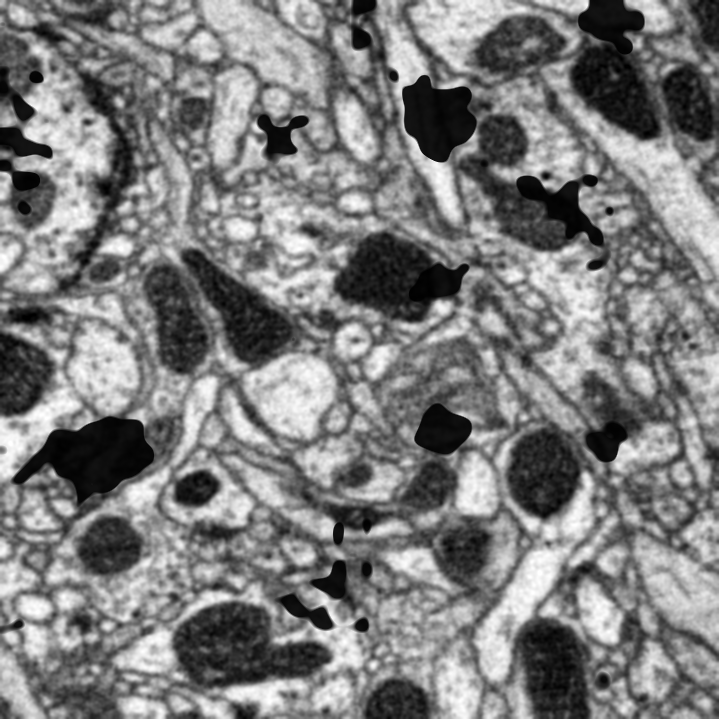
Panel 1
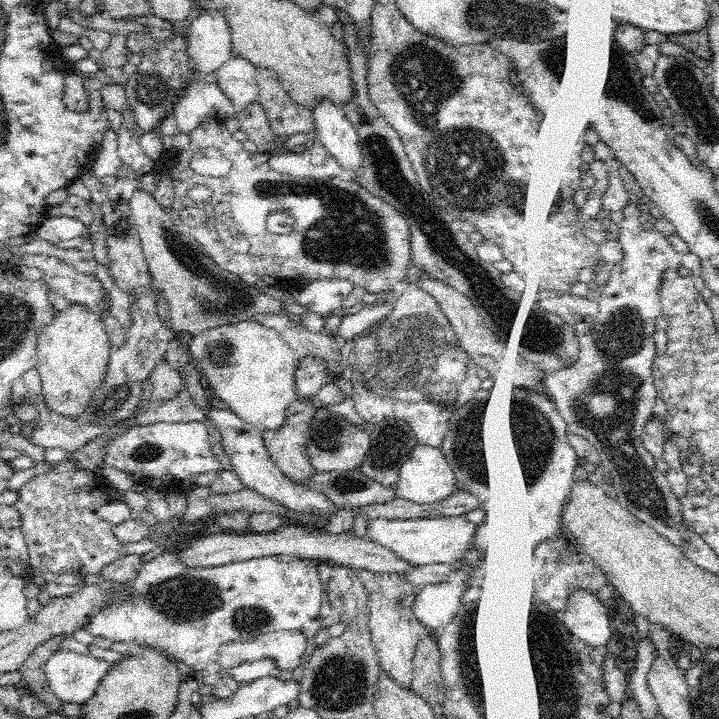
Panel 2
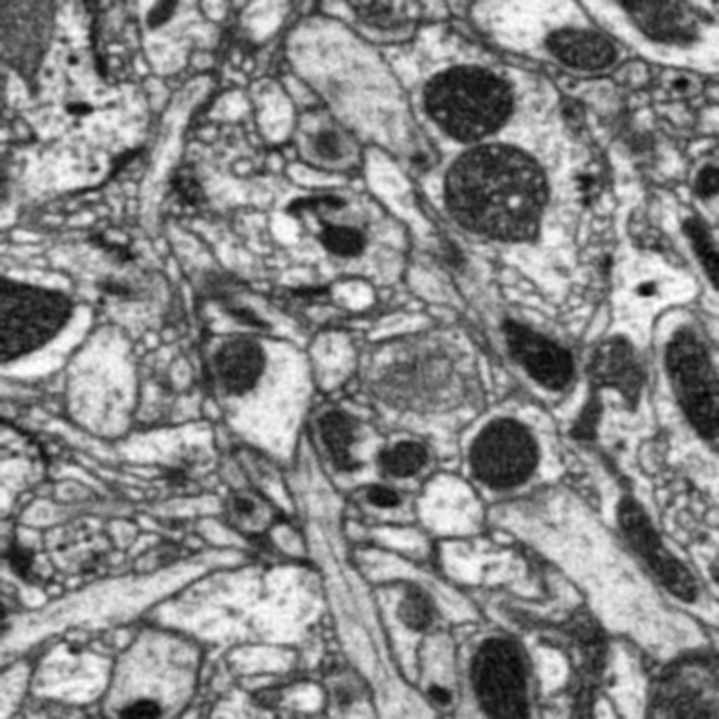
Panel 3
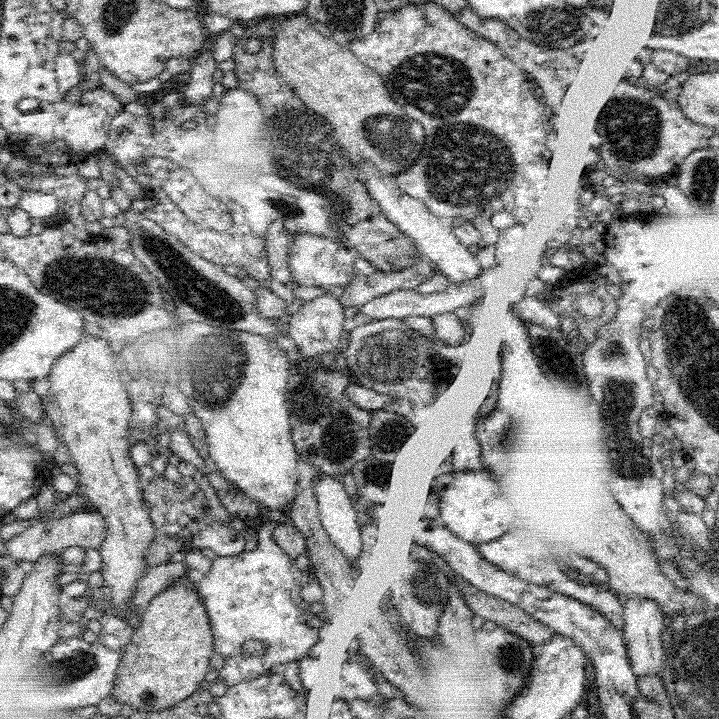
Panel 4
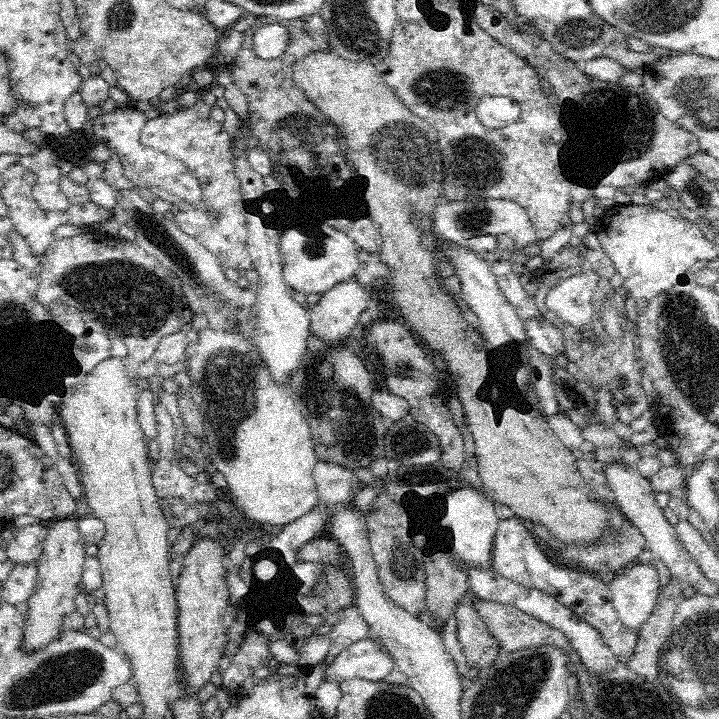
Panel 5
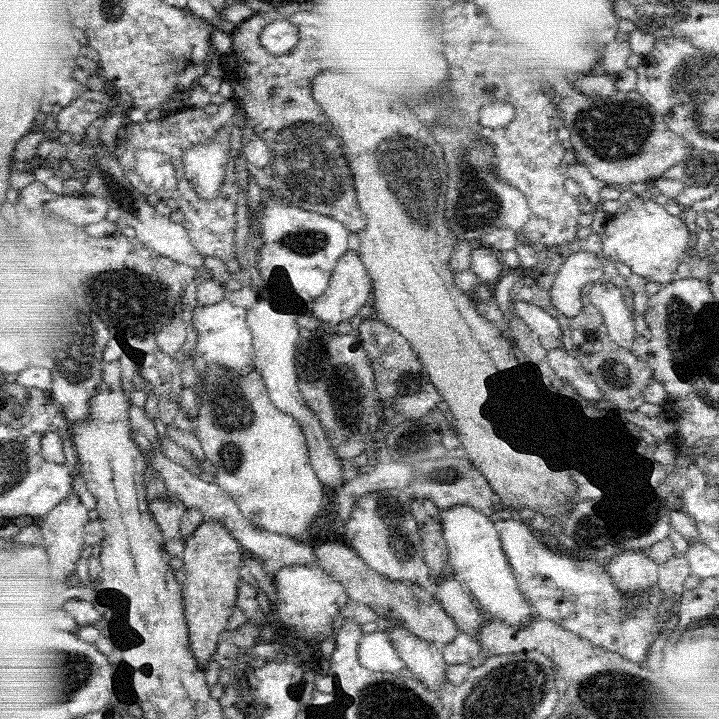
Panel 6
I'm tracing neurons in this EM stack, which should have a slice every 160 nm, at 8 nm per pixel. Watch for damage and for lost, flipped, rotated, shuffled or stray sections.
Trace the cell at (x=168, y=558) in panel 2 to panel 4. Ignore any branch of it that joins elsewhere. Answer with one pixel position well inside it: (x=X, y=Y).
(x=256, y=596)

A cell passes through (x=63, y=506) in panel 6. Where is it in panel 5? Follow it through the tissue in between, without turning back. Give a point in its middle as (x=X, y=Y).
(x=63, y=558)

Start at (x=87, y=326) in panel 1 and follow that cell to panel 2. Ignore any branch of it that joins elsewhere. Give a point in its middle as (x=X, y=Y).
(x=74, y=352)

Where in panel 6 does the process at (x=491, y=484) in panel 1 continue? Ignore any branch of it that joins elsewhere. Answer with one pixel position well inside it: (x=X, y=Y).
(x=478, y=558)

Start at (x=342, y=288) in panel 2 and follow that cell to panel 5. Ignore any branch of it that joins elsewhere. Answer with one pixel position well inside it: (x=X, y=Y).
(x=314, y=256)

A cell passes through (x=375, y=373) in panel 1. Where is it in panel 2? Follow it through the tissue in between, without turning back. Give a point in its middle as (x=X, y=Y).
(x=352, y=325)

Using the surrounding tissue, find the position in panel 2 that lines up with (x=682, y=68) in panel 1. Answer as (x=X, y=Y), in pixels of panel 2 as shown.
(x=681, y=50)

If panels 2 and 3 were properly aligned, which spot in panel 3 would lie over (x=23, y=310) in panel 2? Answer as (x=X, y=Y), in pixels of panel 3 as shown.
(x=44, y=304)

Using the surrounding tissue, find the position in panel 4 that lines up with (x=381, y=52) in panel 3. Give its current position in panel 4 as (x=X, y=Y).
(x=347, y=37)

